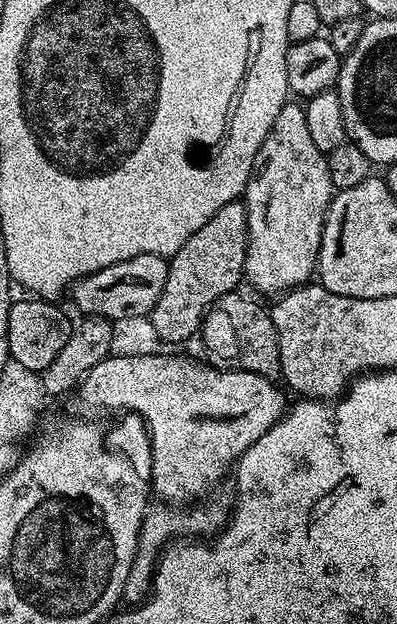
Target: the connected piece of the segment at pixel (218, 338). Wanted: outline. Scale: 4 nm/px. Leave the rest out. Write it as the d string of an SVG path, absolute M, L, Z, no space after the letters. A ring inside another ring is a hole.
M240 292L226 293L210 306L204 314L203 324L200 326L199 339L203 341L206 362L216 369L243 369L250 373L275 377L280 374L280 344L277 343L277 331L273 325L270 310L251 301Z

